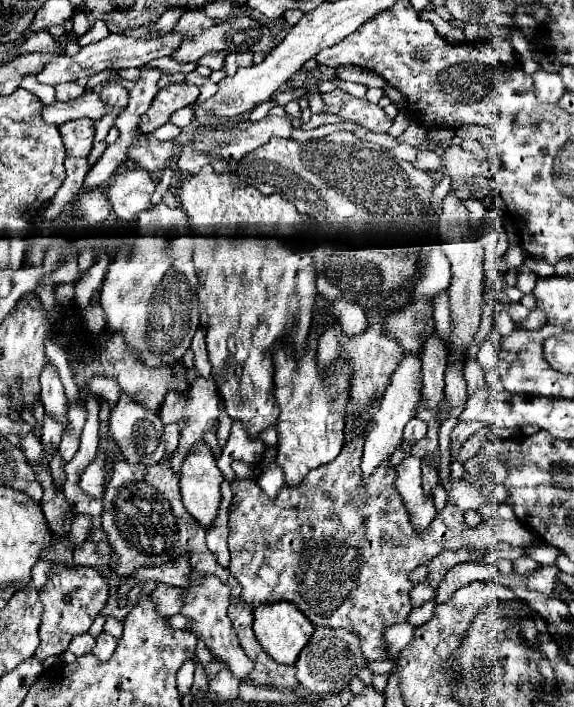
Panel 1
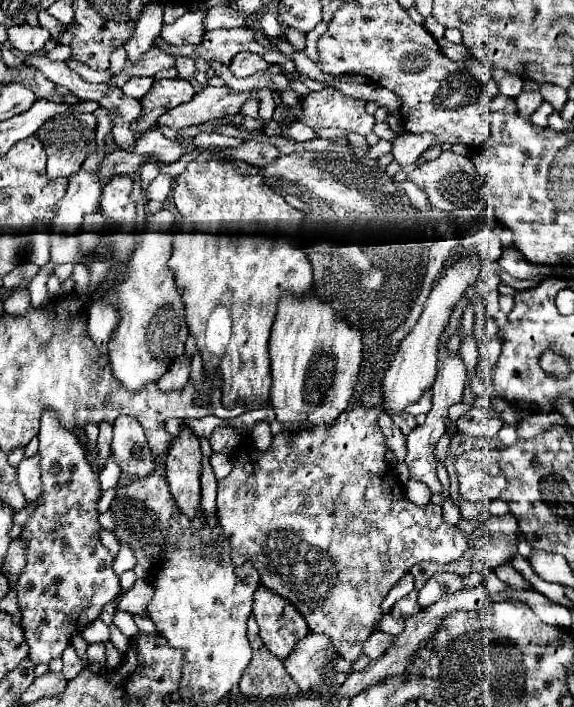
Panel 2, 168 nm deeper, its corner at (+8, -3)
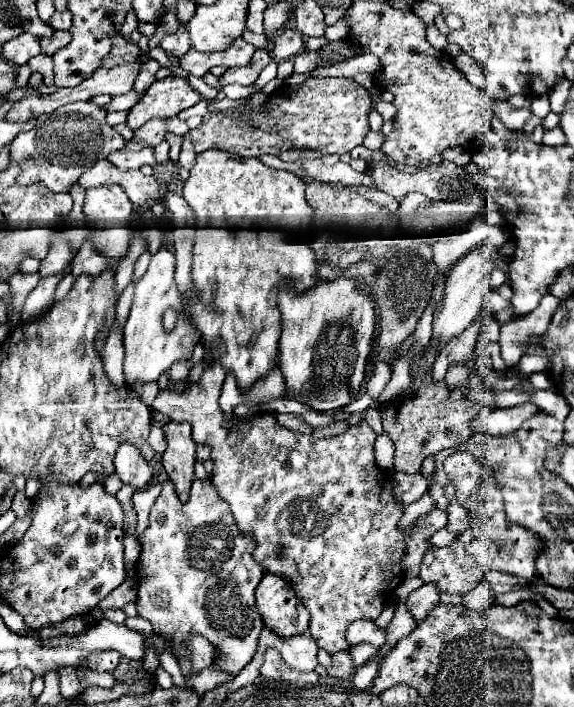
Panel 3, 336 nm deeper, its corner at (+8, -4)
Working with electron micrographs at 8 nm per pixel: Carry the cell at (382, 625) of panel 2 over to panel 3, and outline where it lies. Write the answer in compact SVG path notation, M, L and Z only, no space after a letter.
M356 621L348 625L346 639L352 645L366 641L372 643L374 647L382 647L386 643L386 629L380 629L374 621Z

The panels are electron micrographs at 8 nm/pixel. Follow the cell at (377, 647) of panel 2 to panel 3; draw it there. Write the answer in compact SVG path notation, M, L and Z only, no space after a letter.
M360 643L360 645L354 645L352 649L350 649L350 657L352 657L352 661L356 663L356 667L360 667L360 665L364 665L364 663L368 663L370 659L374 659L376 657L376 647L374 645L370 645L370 643Z

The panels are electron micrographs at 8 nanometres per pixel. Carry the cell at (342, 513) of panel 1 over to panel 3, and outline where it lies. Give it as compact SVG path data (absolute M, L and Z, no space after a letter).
M208 363L200 381L198 383L192 383L188 389L184 391L174 391L174 389L162 389L158 393L158 397L154 399L152 407L164 415L168 415L172 421L188 421L192 425L192 439L196 443L204 441L212 447L212 459L214 459L214 471L212 471L212 483L214 487L218 489L218 495L228 501L230 509L232 509L232 515L238 523L238 529L252 537L252 541L256 543L256 549L254 549L254 559L256 563L260 563L260 567L266 571L266 573L272 573L272 575L278 575L282 579L286 579L296 597L302 599L302 605L310 611L310 633L312 637L316 639L318 647L328 651L328 653L338 653L338 651L350 651L350 643L346 641L346 629L352 621L358 621L358 619L376 619L388 599L388 595L402 583L402 557L406 553L406 541L410 539L410 535L414 533L416 529L416 523L410 527L410 529L400 529L398 521L402 519L404 515L404 505L402 503L396 503L396 497L392 495L392 481L390 477L376 465L374 461L374 441L376 441L376 433L372 431L372 427L368 427L366 423L360 423L360 425L354 425L354 427L348 427L344 433L340 435L334 435L330 439L314 439L312 435L302 435L298 431L292 431L292 429L286 429L282 425L276 423L276 419L272 417L272 413L258 413L256 417L252 419L238 419L236 415L224 415L220 405L218 405L218 397L220 397L220 381L224 381L224 375L226 371L220 367L220 363Z

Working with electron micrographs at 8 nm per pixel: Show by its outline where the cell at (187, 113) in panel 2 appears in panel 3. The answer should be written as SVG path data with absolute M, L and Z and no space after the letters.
M152 119L144 123L138 131L134 131L136 141L144 141L146 145L158 145L166 137L166 119Z

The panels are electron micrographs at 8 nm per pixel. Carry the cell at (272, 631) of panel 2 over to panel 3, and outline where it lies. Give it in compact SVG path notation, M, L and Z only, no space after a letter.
M266 573L256 587L256 607L262 615L264 627L278 637L300 635L308 629L310 613L296 599L290 583L282 577Z

